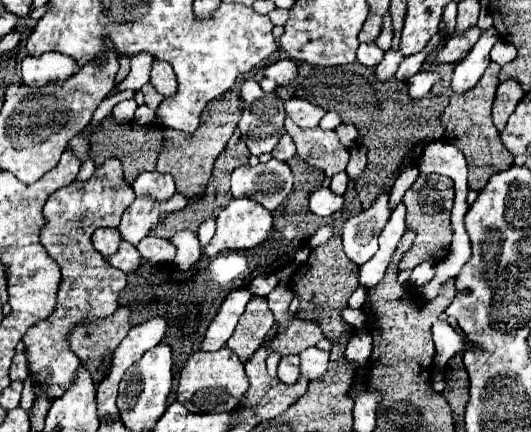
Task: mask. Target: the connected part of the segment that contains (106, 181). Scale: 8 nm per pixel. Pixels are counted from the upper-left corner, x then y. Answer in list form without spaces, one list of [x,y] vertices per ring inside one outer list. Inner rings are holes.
[[[107,159],[99,169],[95,169],[89,181],[57,189],[43,207],[45,225],[41,231],[41,243],[49,257],[53,257],[61,267],[59,295],[55,311],[47,319],[29,327],[23,343],[29,369],[35,379],[35,389],[37,393],[43,391],[49,399],[53,399],[53,389],[57,389],[57,395],[63,395],[67,387],[71,387],[71,379],[75,379],[75,371],[81,365],[65,343],[67,331],[71,331],[81,319],[103,319],[119,305],[119,291],[127,285],[125,273],[111,267],[105,257],[95,251],[91,235],[99,227],[117,227],[123,211],[133,203],[133,199],[135,193],[123,181],[121,163],[117,159]]]

